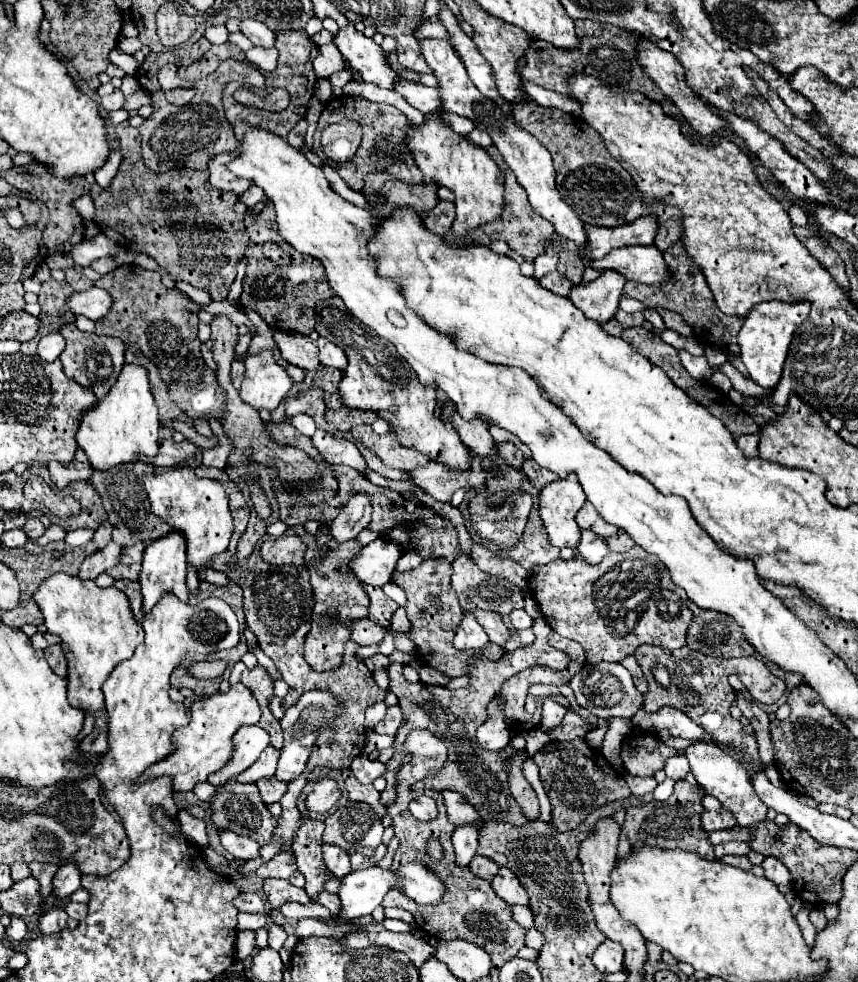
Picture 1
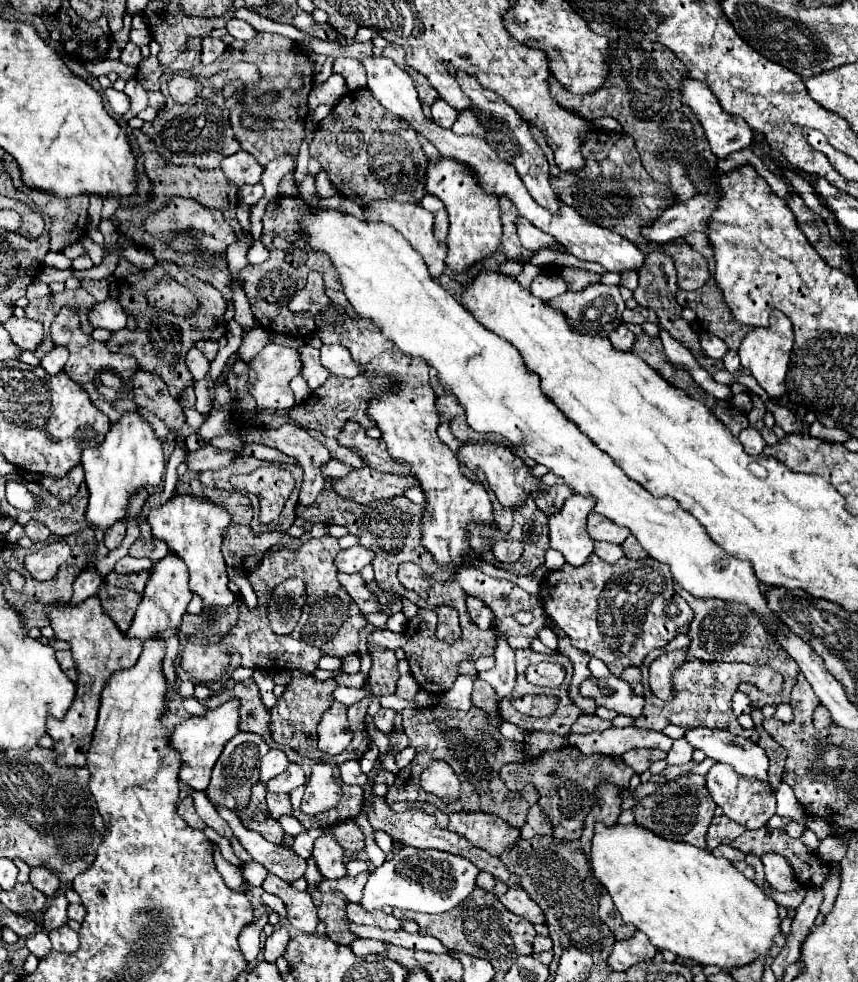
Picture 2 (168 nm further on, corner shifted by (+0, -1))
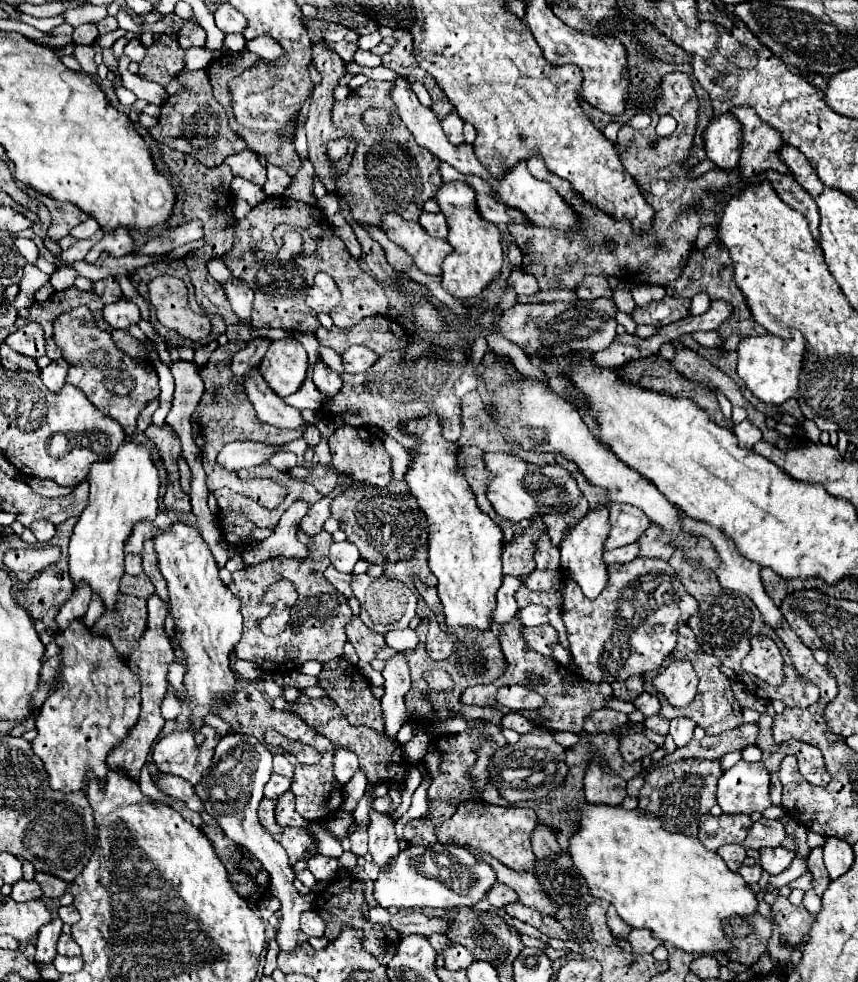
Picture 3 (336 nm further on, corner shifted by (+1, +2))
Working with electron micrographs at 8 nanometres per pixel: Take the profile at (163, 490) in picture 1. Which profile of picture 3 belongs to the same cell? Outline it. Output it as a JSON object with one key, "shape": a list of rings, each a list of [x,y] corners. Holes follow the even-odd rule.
{"shape":[[[174,523],[170,531],[158,533],[154,537],[154,547],[158,553],[158,565],[160,571],[168,583],[168,593],[170,593],[170,615],[174,617],[176,629],[178,629],[178,647],[184,657],[184,687],[186,687],[186,697],[190,699],[190,729],[196,735],[196,745],[202,745],[204,735],[200,729],[204,727],[204,717],[206,715],[218,715],[216,713],[216,701],[222,703],[232,703],[232,693],[238,689],[238,675],[230,667],[230,653],[240,641],[242,635],[242,613],[240,613],[240,601],[228,591],[228,587],[222,583],[218,575],[218,565],[202,539],[202,535],[182,523]]]}

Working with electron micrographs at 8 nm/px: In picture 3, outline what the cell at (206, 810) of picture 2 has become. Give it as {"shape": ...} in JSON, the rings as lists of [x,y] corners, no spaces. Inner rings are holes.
{"shape":[[[156,775],[156,785],[166,795],[184,801],[188,805],[188,809],[198,811],[198,813],[202,811],[202,801],[196,797],[196,793],[188,781],[182,781],[180,777],[172,777],[172,775]]]}

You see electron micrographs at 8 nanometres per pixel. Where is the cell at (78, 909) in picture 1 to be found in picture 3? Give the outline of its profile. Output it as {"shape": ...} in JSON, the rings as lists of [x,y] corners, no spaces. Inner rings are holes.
{"shape":[[[70,905],[70,907],[60,907],[58,909],[58,917],[64,921],[64,923],[68,923],[68,925],[74,925],[78,919],[80,919],[80,915],[78,915],[78,911]]]}

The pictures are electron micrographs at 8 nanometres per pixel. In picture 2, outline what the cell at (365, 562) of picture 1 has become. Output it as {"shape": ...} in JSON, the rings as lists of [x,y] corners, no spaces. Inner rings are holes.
{"shape":[[[353,546],[347,550],[341,550],[335,558],[335,566],[339,572],[345,574],[357,574],[361,572],[365,566],[369,566],[373,562],[373,552],[365,546]]]}

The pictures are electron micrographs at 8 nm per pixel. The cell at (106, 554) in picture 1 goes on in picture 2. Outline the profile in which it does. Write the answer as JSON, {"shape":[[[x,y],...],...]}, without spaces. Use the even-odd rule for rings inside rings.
{"shape":[[[85,568],[77,578],[75,578],[75,582],[73,582],[73,598],[71,598],[71,602],[73,604],[77,604],[77,602],[81,602],[81,600],[85,600],[85,598],[89,598],[89,596],[93,596],[93,594],[97,594],[97,588],[99,588],[99,584],[101,584],[103,580],[101,580],[101,574],[97,572],[97,568]]]}

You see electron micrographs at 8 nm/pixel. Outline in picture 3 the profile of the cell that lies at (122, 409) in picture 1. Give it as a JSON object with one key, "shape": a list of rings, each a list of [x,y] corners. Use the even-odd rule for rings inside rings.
{"shape":[[[126,439],[112,459],[94,463],[88,475],[90,505],[82,511],[80,521],[70,537],[70,579],[74,587],[82,581],[90,585],[92,593],[100,597],[104,609],[116,609],[120,579],[124,575],[124,545],[132,535],[136,523],[156,519],[160,479],[150,457],[148,445],[138,445]]]}

